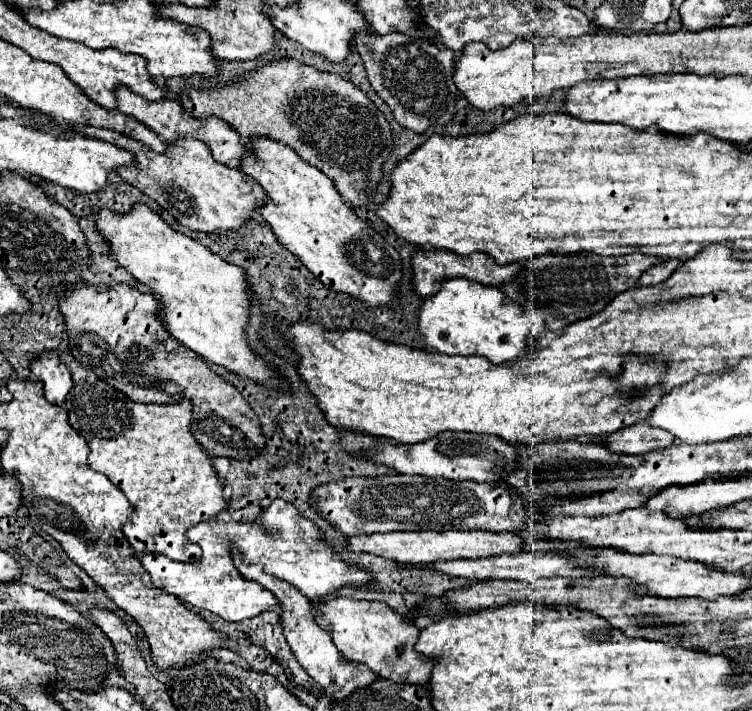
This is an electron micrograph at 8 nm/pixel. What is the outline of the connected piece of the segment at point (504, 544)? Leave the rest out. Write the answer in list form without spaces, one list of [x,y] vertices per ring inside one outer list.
[[[389,532],[389,534],[357,534],[345,540],[349,552],[367,552],[381,556],[385,560],[395,560],[399,564],[429,564],[437,560],[459,560],[459,558],[485,558],[485,556],[499,556],[499,554],[513,554],[523,550],[521,536],[515,532]]]

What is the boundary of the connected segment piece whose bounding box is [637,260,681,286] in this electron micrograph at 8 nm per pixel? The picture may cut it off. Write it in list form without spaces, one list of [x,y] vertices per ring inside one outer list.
[[[663,260],[661,264],[649,268],[649,270],[641,276],[641,280],[639,280],[637,284],[647,284],[647,286],[649,286],[649,284],[659,284],[659,282],[663,282],[665,278],[669,278],[679,264],[681,264],[679,260]]]

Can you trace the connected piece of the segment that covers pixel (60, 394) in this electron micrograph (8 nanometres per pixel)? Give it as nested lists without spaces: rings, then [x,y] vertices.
[[[43,352],[31,364],[29,370],[33,378],[45,384],[45,398],[53,404],[63,404],[69,388],[73,388],[69,368],[59,360],[57,352]]]

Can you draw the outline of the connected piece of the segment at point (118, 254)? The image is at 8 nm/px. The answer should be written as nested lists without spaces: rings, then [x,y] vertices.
[[[133,204],[125,214],[101,208],[95,212],[95,226],[107,240],[115,262],[159,296],[161,322],[177,342],[233,374],[249,376],[265,386],[281,384],[277,372],[257,358],[245,340],[249,288],[245,288],[241,268],[211,254],[197,240],[175,232],[145,204]]]

